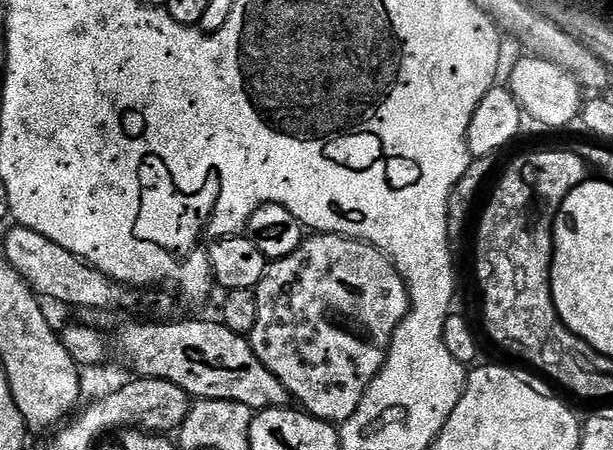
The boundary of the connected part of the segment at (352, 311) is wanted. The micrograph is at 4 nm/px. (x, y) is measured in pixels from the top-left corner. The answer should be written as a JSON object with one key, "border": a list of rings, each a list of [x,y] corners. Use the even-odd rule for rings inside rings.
{"border":[[[316,232],[305,237],[302,245],[294,248],[294,252],[290,252],[290,256],[282,256],[269,261],[266,272],[256,286],[255,292],[258,300],[258,320],[250,335],[252,351],[258,356],[258,360],[262,360],[262,364],[266,364],[266,368],[270,368],[270,372],[274,372],[274,376],[278,376],[278,380],[282,380],[282,384],[287,388],[289,395],[295,401],[297,398],[301,402],[297,403],[307,413],[313,414],[316,418],[321,418],[324,422],[343,424],[356,411],[366,388],[374,380],[374,376],[378,376],[378,372],[384,367],[394,332],[399,328],[401,320],[408,315],[410,309],[408,284],[404,281],[404,277],[397,272],[391,260],[382,251],[375,250],[370,243],[360,242],[356,238],[346,238],[342,234]]]}

